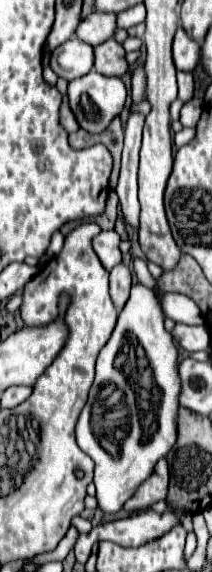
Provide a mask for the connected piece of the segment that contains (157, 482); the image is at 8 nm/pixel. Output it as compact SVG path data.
M162 458L152 476L138 488L138 494L134 494L126 504L124 504L124 510L126 512L142 512L142 510L148 510L152 504L160 502L160 500L166 500L168 496L168 478L170 478L170 472L168 472L168 462Z

